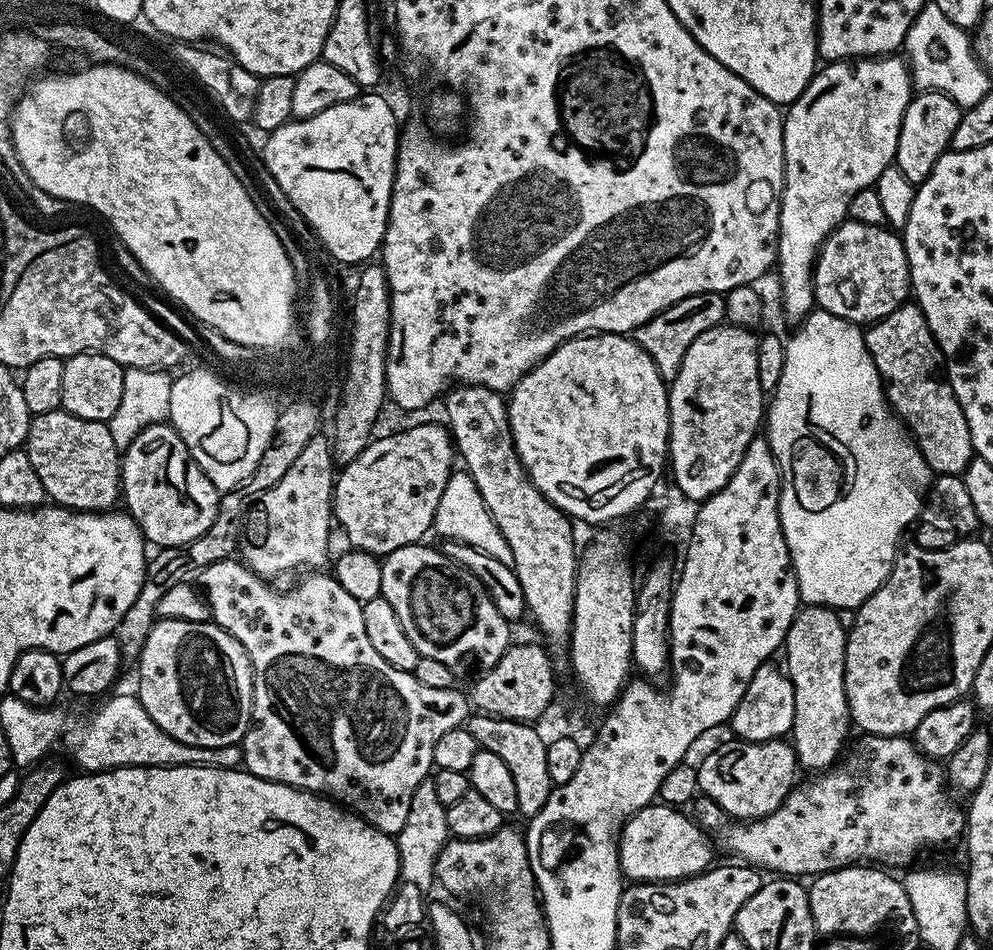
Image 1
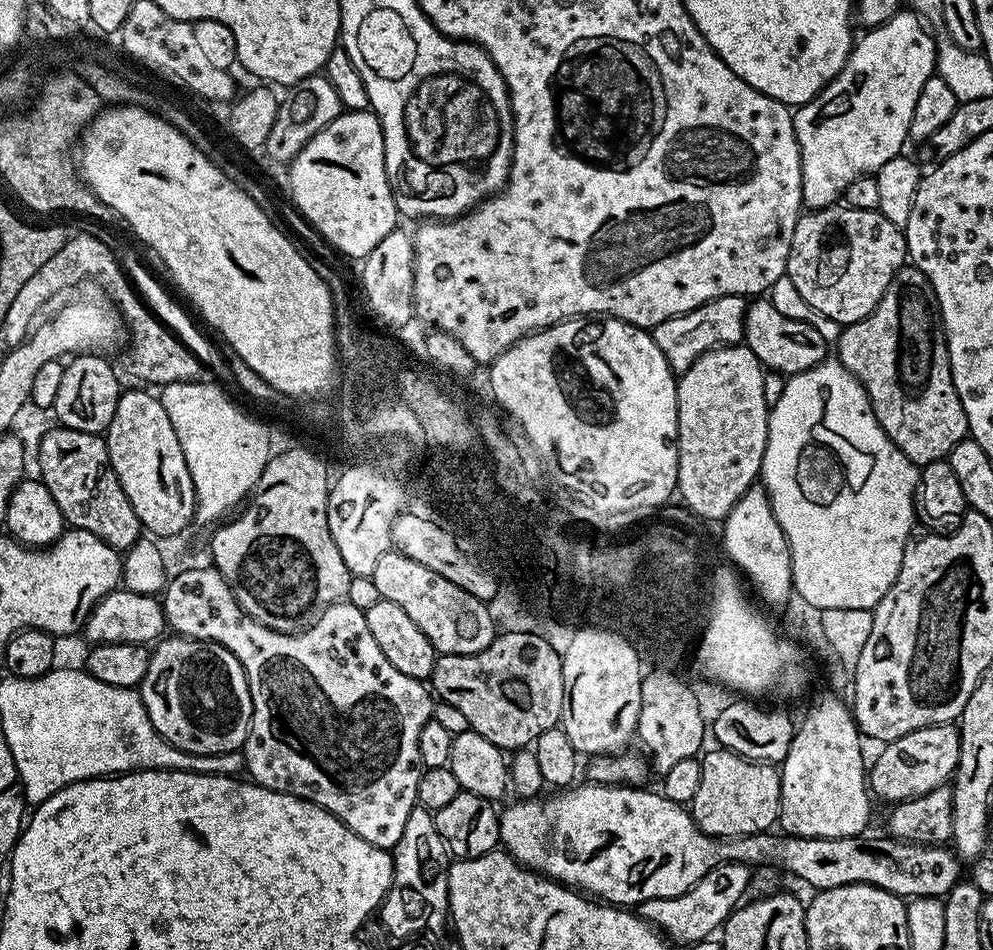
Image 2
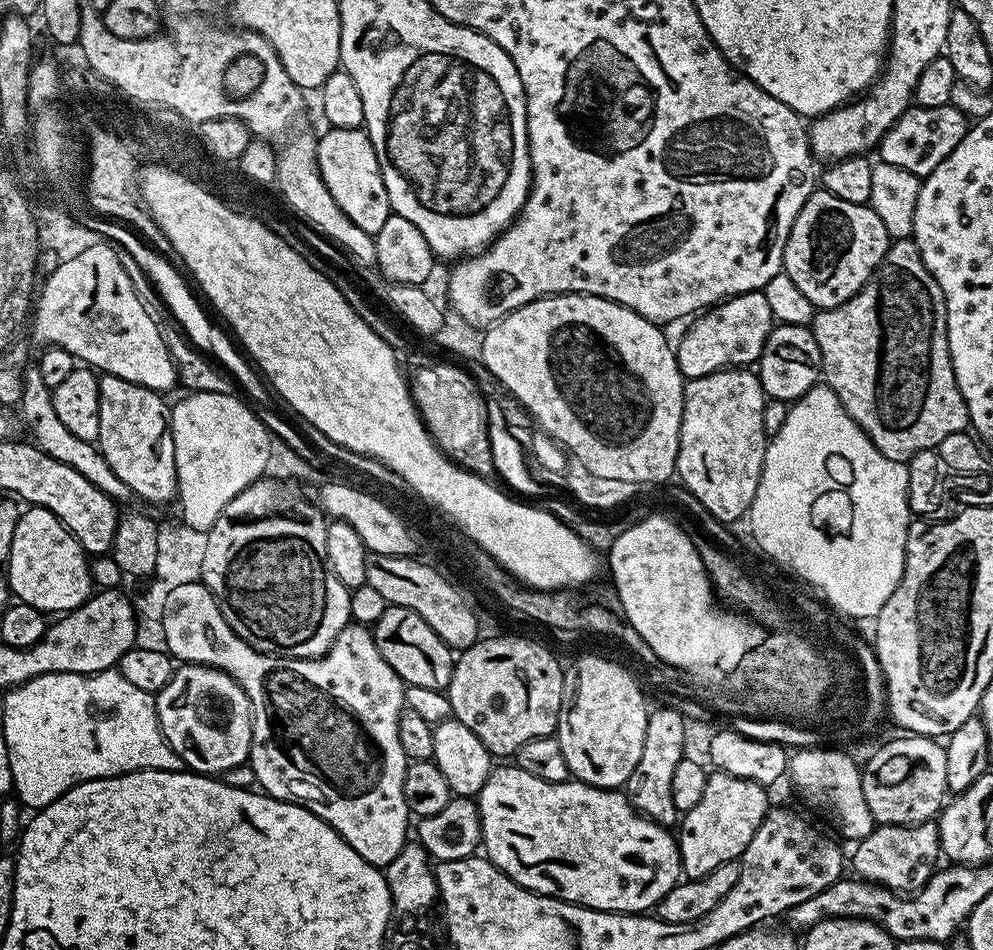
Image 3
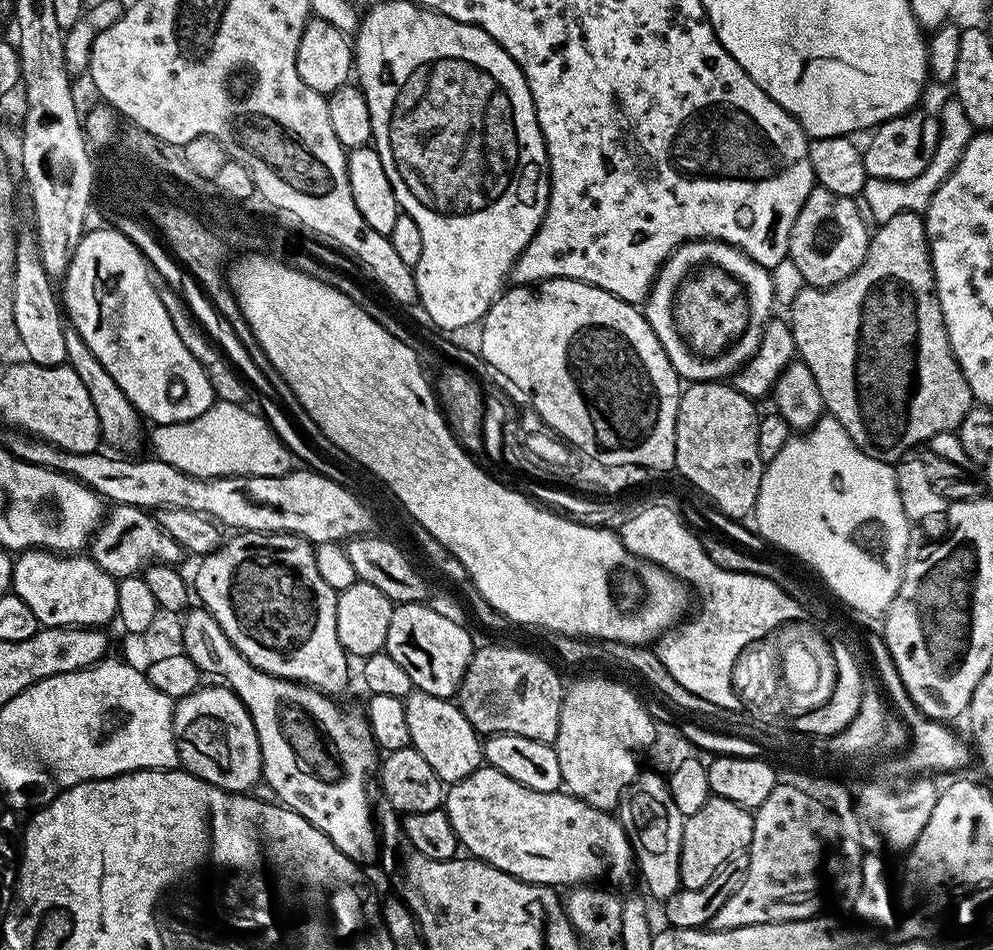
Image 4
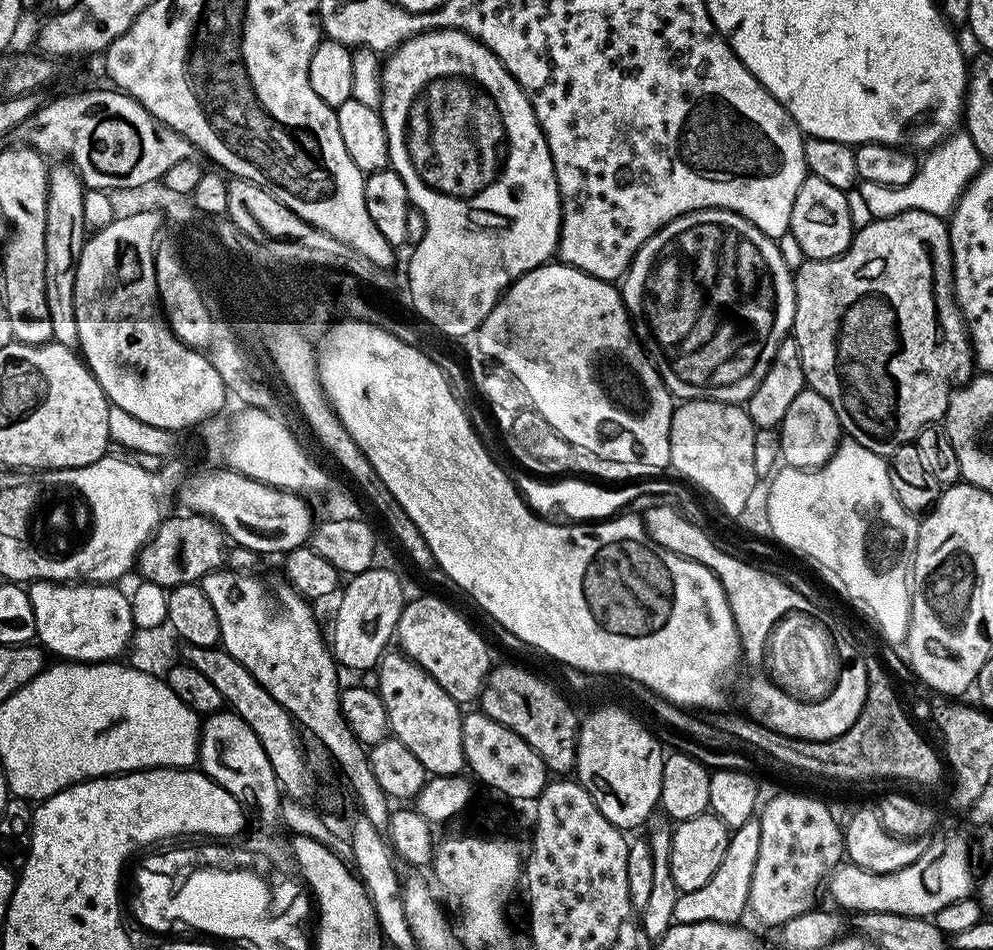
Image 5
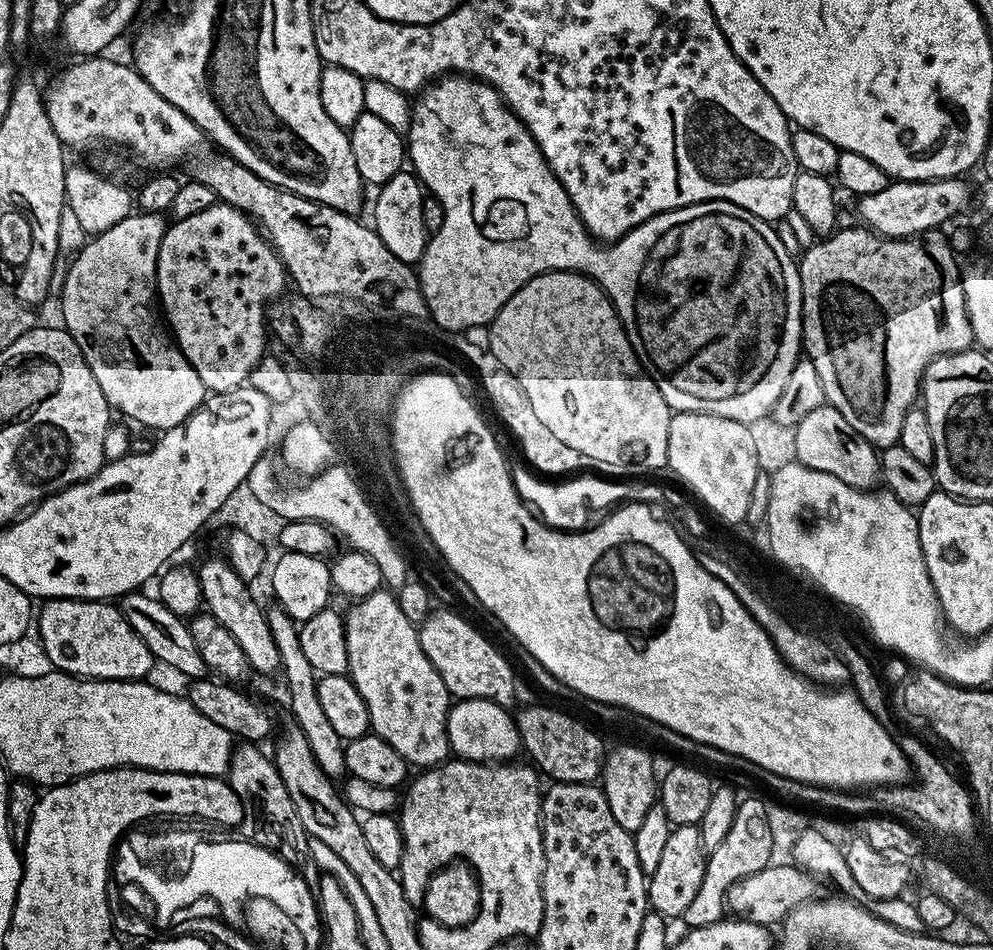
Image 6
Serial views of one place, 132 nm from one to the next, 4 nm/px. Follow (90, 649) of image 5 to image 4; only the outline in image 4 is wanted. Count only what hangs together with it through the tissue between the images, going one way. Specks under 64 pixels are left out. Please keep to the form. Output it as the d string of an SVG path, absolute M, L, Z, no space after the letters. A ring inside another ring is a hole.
M29 548L15 557L12 565L11 591L30 610L34 610L34 618L38 618L41 626L46 628L99 628L108 626L118 616L118 581L115 576L106 574L93 562L88 554L61 554L49 552L42 548Z

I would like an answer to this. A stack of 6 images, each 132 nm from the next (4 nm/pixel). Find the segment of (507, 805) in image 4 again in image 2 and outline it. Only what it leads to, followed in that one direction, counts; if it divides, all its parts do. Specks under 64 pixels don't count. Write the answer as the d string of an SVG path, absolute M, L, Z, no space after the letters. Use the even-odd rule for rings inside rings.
M584 782L581 788L569 787L556 794L553 800L543 798L517 799L500 812L500 844L517 864L540 873L573 890L591 894L612 906L639 906L654 898L674 898L699 882L710 870L720 864L773 864L793 872L805 880L812 890L869 884L878 886L901 898L934 896L943 898L962 879L961 857L951 847L938 844L908 844L893 840L887 834L852 837L800 837L785 834L772 836L771 831L753 836L708 836L692 820L687 807L670 802L659 791L647 792L644 786L621 786Z

